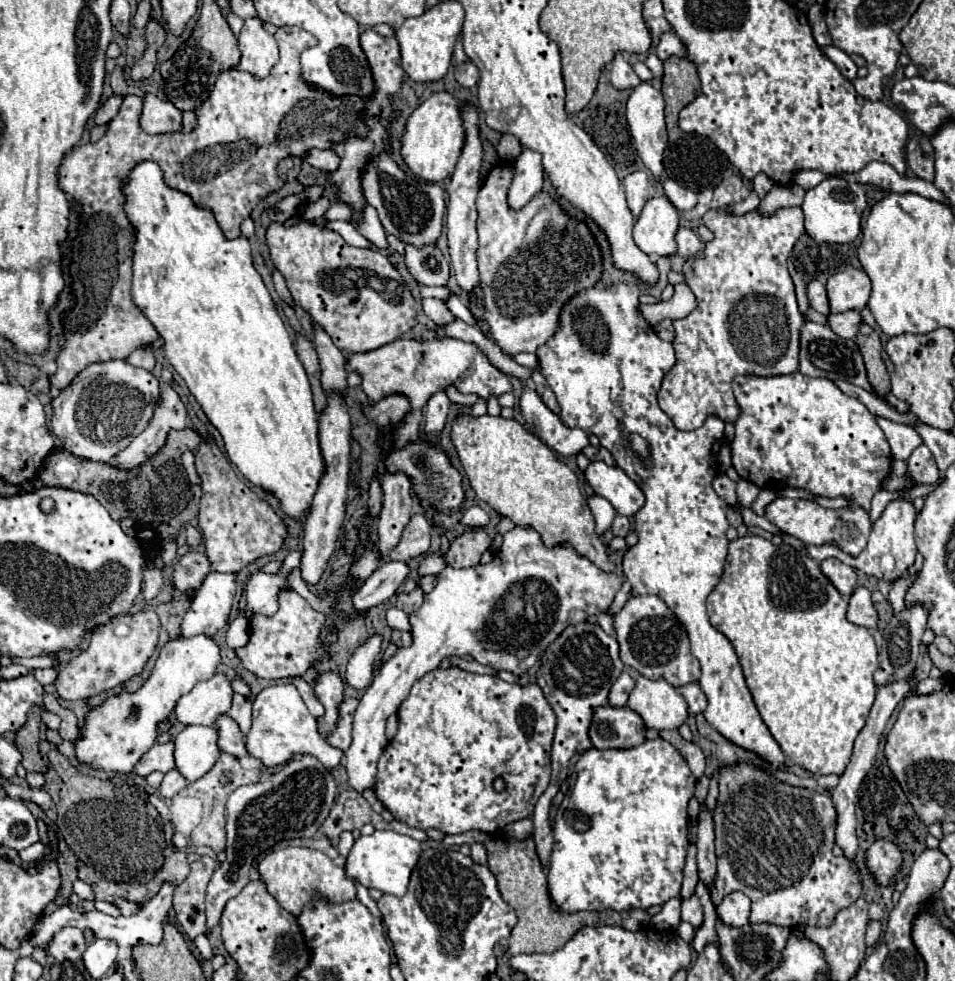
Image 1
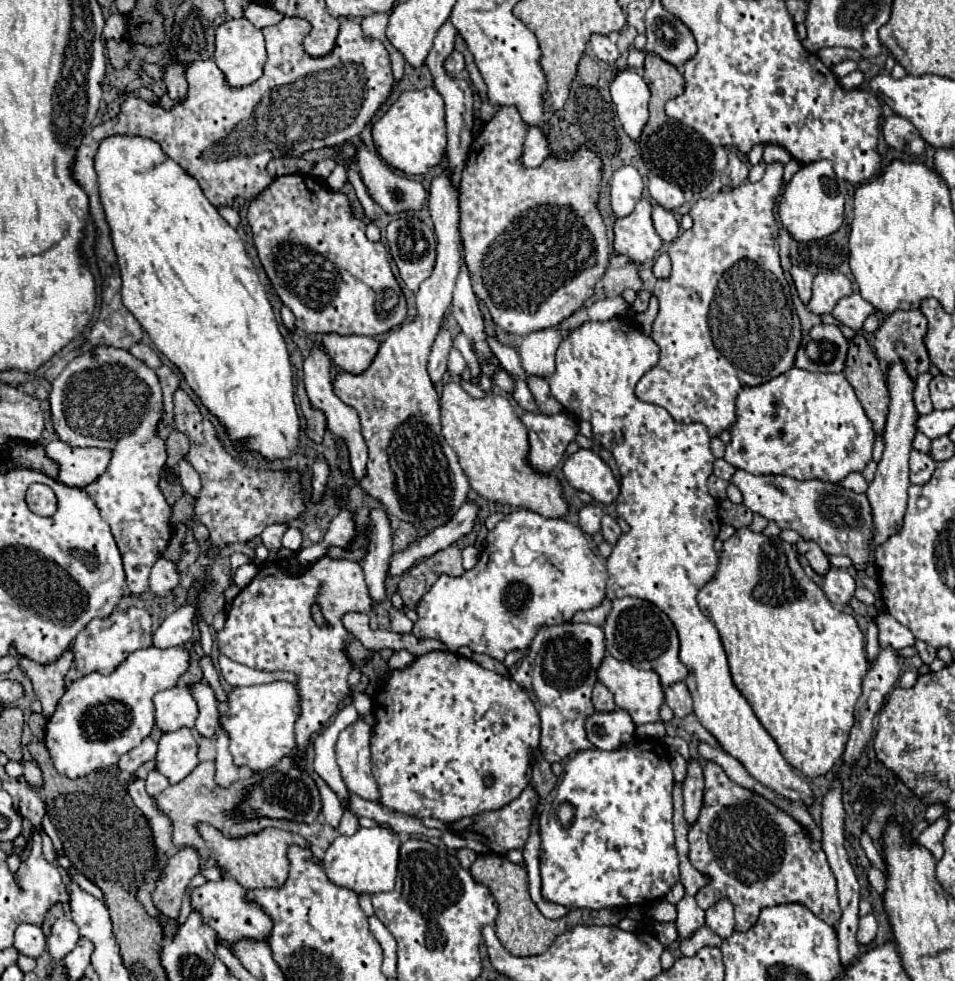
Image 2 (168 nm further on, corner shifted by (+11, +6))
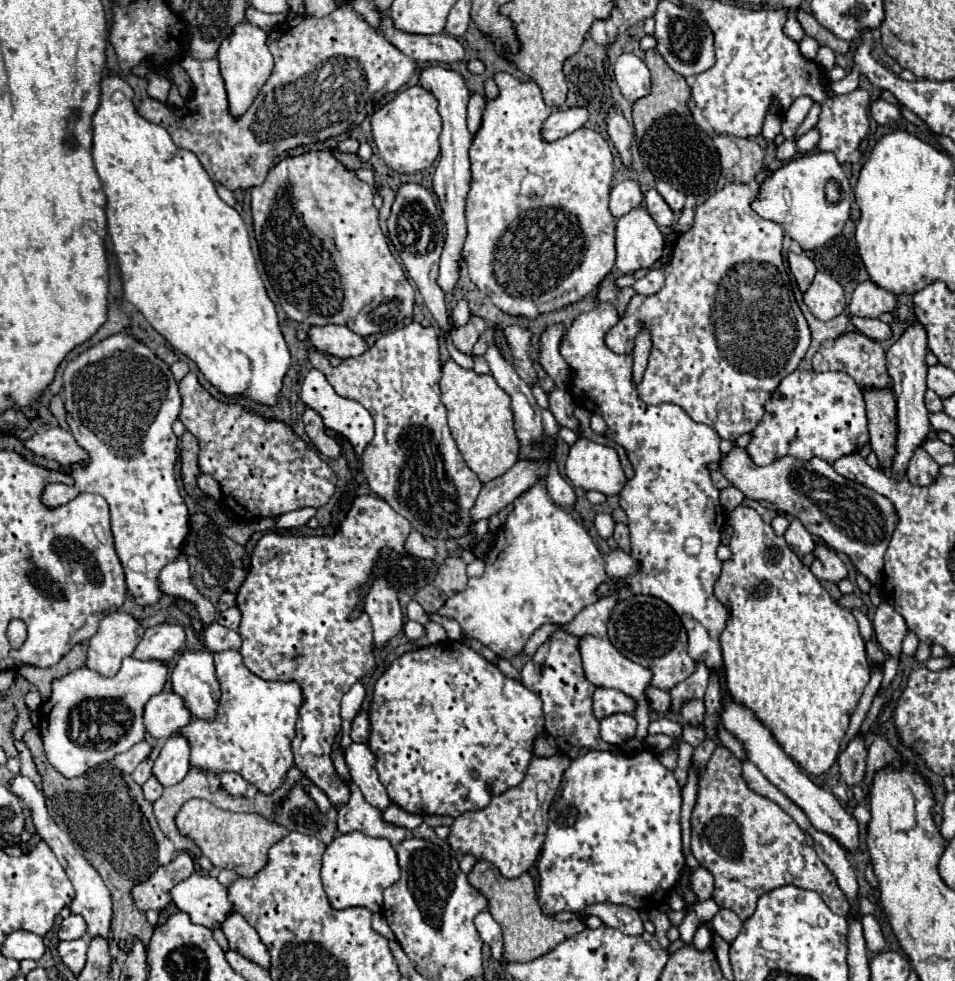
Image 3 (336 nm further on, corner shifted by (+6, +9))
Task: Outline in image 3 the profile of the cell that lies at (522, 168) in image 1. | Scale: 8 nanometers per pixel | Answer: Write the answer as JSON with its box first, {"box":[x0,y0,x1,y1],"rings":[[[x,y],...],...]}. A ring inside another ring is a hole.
{"box":[542,107,588,143],"rings":[[[574,107],[574,109],[556,109],[542,125],[542,139],[546,143],[558,141],[564,135],[574,133],[576,129],[584,127],[588,119],[588,111],[582,107]]]}

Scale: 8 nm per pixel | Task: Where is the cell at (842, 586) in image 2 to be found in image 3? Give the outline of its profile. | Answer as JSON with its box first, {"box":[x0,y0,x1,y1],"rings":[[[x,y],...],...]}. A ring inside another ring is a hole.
{"box":[810,545,848,583],"rings":[[[816,545],[814,549],[816,561],[810,565],[810,571],[820,579],[820,581],[832,581],[832,583],[840,583],[842,579],[848,577],[848,569],[846,565],[836,557],[834,551],[830,551],[824,545]]]}

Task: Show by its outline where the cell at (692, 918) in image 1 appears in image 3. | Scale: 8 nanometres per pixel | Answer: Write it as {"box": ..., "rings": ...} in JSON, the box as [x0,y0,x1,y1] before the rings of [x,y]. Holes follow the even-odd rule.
{"box":[678,899,718,943],"rings":[[[706,899],[706,901],[696,901],[692,905],[686,907],[686,917],[682,921],[682,925],[678,927],[680,931],[680,939],[684,943],[692,943],[694,939],[694,933],[698,931],[698,927],[702,927],[704,923],[712,921],[712,917],[718,913],[718,905],[712,901],[712,899]]]}

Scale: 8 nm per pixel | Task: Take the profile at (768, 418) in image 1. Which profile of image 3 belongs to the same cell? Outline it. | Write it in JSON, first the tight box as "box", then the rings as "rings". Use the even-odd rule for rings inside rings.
{"box":[746,369,870,465],"rings":[[[796,369],[784,377],[772,399],[764,405],[764,417],[752,431],[752,441],[746,451],[756,465],[768,465],[784,455],[796,459],[820,457],[834,465],[836,459],[856,453],[870,443],[868,419],[858,383],[840,371],[802,371]]]}

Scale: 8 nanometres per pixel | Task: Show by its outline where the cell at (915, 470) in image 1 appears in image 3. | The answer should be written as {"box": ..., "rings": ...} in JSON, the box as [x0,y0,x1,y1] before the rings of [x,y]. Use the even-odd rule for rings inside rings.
{"box":[906,447,938,485],"rings":[[[918,447],[914,451],[914,457],[910,459],[906,479],[914,485],[930,485],[936,479],[938,469],[938,463],[922,447]]]}

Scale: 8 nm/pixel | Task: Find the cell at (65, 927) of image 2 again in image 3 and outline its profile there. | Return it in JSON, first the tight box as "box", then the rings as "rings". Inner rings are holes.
{"box":[58,915,86,941],"rings":[[[70,915],[62,921],[58,937],[62,941],[74,941],[74,939],[84,937],[84,933],[86,933],[86,921],[80,915]]]}

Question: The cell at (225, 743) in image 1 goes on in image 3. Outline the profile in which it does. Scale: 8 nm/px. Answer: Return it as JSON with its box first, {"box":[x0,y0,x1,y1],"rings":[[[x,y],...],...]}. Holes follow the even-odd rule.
{"box":[172,651,220,719],"rings":[[[186,651],[172,671],[172,689],[184,697],[190,713],[198,719],[216,719],[220,683],[214,671],[212,653]]]}

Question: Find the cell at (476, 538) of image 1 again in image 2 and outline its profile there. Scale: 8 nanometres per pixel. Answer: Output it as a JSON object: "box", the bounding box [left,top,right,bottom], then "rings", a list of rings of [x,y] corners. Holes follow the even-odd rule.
{"box":[397,544,465,610],"rings":[[[457,544],[435,552],[423,562],[415,564],[401,576],[397,592],[403,598],[403,604],[411,610],[417,608],[419,600],[429,592],[429,588],[437,582],[441,574],[461,576],[465,570],[461,566],[461,548]]]}

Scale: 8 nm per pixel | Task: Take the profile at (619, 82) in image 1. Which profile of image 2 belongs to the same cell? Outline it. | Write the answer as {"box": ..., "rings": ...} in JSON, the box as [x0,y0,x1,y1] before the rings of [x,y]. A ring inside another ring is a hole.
{"box":[589,34,619,64],"rings":[[[593,34],[589,38],[589,48],[591,52],[603,60],[603,62],[609,62],[609,64],[615,64],[617,58],[619,58],[619,50],[617,50],[617,44],[609,38],[609,36],[603,36],[603,34]]]}

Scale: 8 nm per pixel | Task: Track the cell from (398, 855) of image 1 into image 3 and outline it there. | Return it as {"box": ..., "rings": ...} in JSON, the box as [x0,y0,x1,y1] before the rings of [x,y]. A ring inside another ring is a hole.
{"box":[322,831,400,911],"rings":[[[360,831],[346,833],[346,835],[336,837],[326,847],[326,853],[322,857],[322,883],[324,883],[324,891],[326,891],[326,895],[328,895],[334,909],[360,905],[360,907],[368,907],[370,911],[380,911],[382,909],[382,891],[386,887],[390,887],[392,883],[396,883],[398,879],[400,879],[398,857],[396,857],[394,847],[384,837],[368,837]]]}

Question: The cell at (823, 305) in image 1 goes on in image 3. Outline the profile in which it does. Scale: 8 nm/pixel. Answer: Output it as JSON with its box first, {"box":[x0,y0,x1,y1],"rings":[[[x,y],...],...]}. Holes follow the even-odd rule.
{"box":[788,253,816,293],"rings":[[[788,253],[788,265],[800,291],[804,293],[816,275],[816,265],[806,255],[798,255],[798,253]]]}

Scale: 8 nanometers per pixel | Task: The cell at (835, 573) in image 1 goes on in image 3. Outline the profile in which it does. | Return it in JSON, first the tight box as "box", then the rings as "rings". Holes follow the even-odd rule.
{"box":[784,519,816,557],"rings":[[[792,519],[792,521],[790,521],[790,527],[788,527],[788,531],[786,531],[784,537],[786,537],[788,545],[792,547],[792,551],[794,551],[798,557],[812,553],[814,547],[816,547],[814,537],[804,529],[804,525],[802,525],[798,519]]]}

